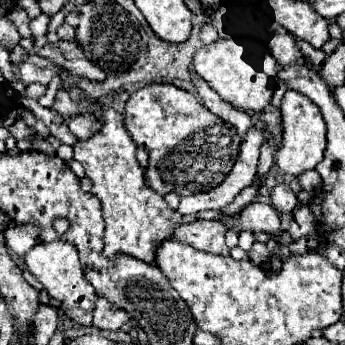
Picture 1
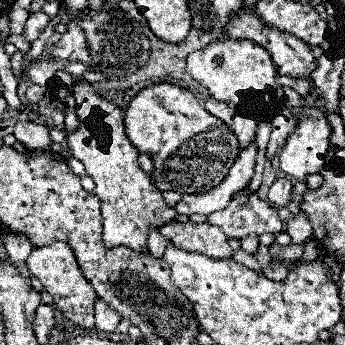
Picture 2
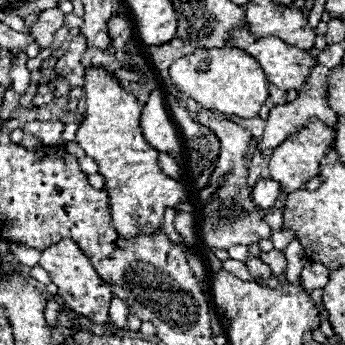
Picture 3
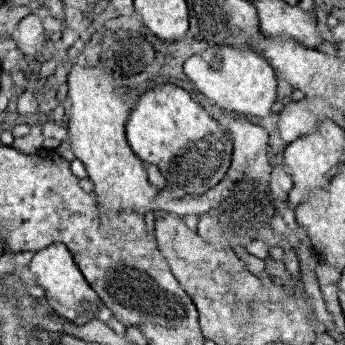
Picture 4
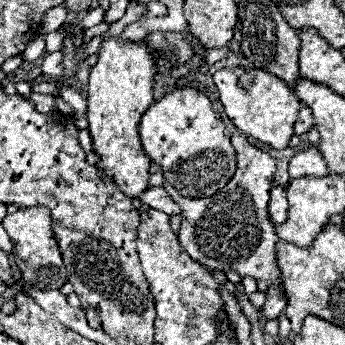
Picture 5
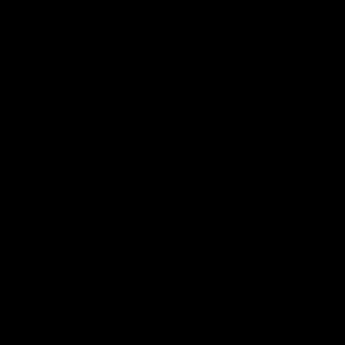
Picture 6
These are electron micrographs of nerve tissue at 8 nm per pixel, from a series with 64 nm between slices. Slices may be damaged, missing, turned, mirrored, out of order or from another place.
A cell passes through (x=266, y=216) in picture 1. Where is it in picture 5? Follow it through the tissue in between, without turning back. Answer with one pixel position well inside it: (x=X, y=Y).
(x=230, y=231)

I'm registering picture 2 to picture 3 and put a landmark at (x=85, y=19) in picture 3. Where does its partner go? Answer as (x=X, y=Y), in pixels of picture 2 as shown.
(x=66, y=25)

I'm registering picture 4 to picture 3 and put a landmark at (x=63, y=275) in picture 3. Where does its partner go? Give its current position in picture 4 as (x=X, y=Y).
(x=52, y=279)

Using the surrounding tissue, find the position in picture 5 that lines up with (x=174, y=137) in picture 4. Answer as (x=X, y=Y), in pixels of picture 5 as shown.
(x=184, y=139)

